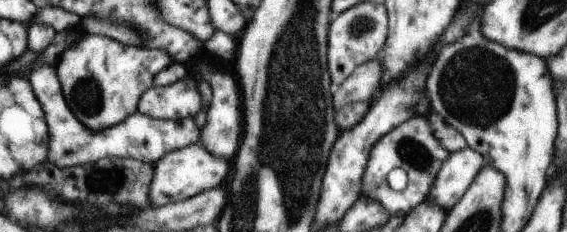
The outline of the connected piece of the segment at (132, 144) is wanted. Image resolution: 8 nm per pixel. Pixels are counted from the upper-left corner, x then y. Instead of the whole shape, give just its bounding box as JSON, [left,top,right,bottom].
[28,65,200,168]

